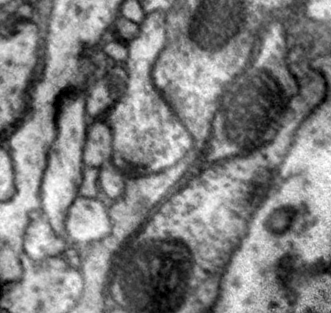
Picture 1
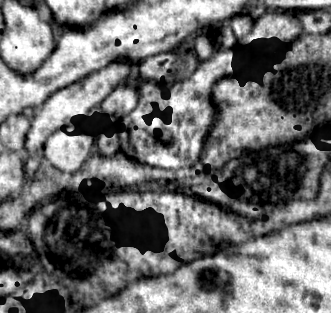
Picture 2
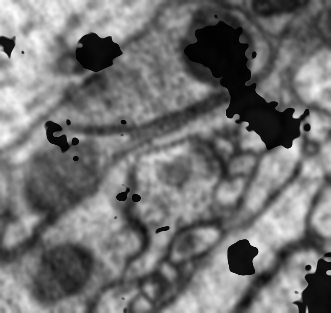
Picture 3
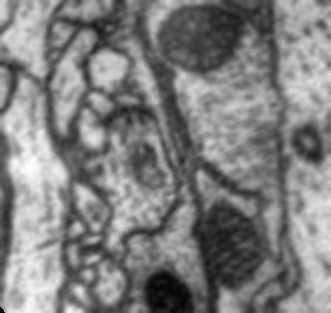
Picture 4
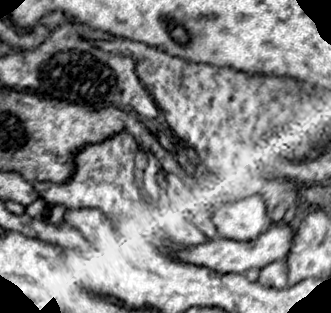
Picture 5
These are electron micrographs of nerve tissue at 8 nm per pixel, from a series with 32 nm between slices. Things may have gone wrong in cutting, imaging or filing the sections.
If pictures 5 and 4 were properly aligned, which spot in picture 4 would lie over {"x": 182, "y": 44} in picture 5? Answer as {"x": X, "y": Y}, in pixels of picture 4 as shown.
{"x": 299, "y": 140}

